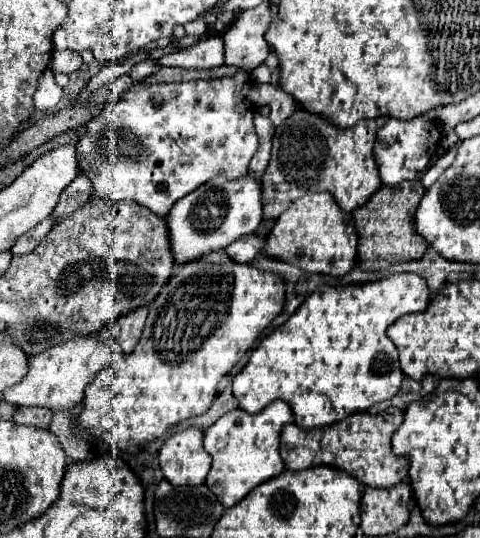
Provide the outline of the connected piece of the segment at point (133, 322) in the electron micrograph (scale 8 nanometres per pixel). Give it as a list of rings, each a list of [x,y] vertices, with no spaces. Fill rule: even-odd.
[[[138,307],[138,311],[130,311],[130,315],[122,315],[122,319],[116,319],[116,323],[110,325],[110,333],[114,335],[114,341],[122,353],[130,353],[136,347],[144,329],[146,315],[148,307]]]

